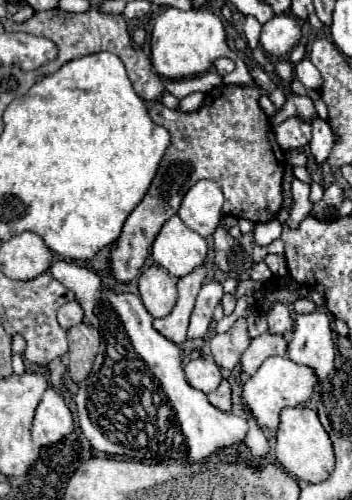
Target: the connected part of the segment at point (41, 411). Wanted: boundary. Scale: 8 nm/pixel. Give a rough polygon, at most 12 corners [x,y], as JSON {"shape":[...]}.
{"shape":[[48,388],[32,424],[34,444],[50,446],[72,434],[64,398]]}

